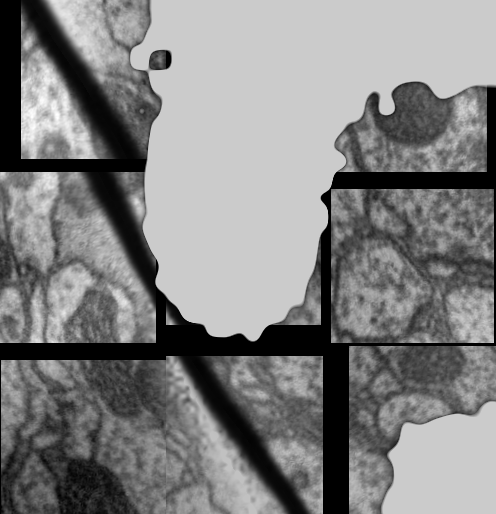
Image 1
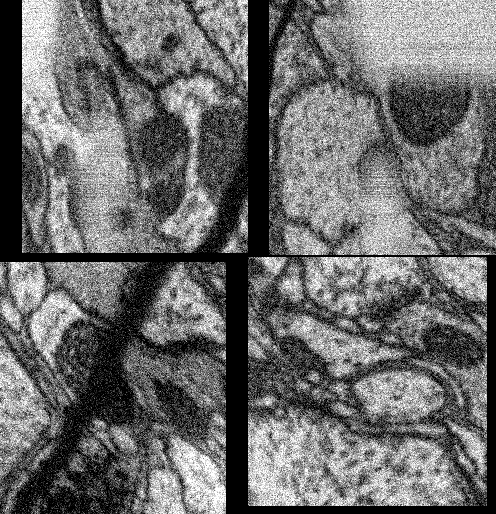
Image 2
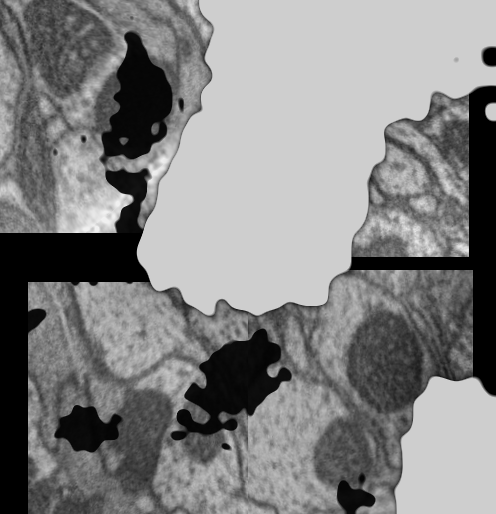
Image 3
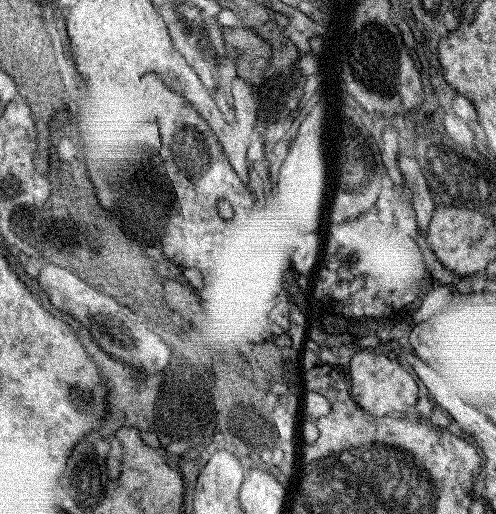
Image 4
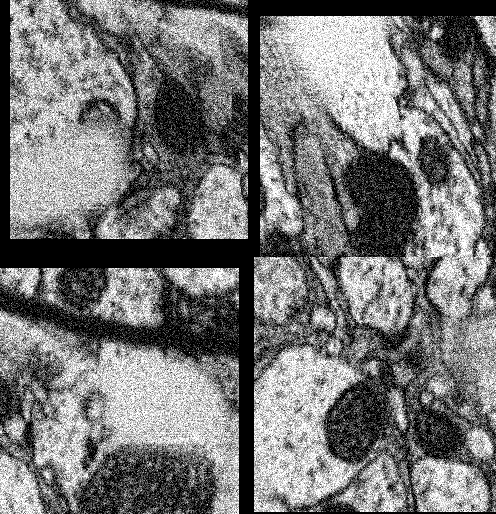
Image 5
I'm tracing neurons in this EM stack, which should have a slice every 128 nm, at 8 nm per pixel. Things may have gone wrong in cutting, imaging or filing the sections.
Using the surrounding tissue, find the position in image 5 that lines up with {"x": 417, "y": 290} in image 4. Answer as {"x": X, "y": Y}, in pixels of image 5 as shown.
{"x": 156, "y": 319}

